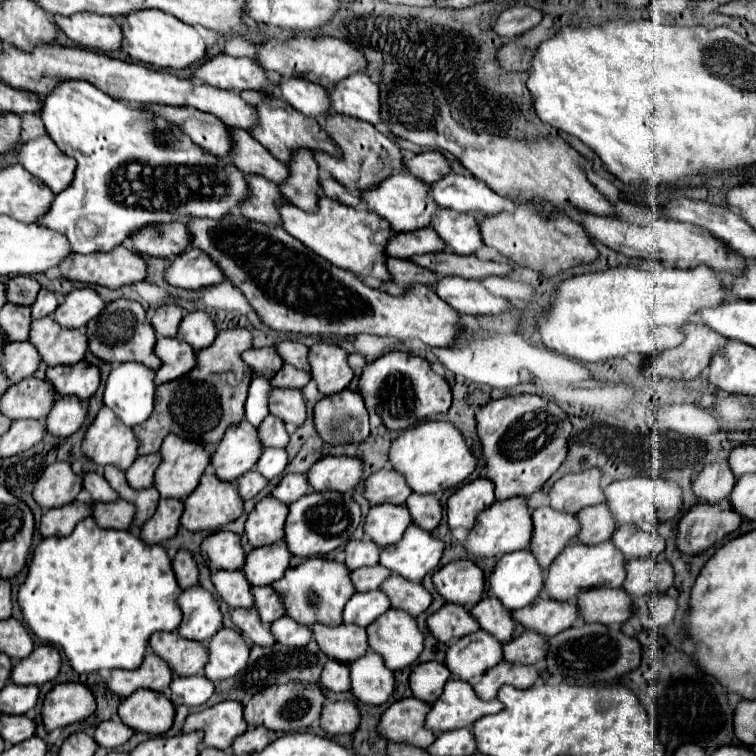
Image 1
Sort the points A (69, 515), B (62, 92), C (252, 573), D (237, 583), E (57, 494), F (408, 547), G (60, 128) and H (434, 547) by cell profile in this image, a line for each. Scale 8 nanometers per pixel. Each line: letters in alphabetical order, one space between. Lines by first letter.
A
B G
C
D
E
F H

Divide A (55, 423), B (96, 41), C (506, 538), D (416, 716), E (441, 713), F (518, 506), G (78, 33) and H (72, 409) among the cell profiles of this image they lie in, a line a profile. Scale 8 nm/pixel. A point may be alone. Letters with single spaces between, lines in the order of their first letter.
A H
B G
C F
D
E

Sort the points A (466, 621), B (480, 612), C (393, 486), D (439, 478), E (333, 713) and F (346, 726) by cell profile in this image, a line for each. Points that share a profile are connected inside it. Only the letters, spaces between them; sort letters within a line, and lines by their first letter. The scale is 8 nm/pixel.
A
B
C
D
E F

